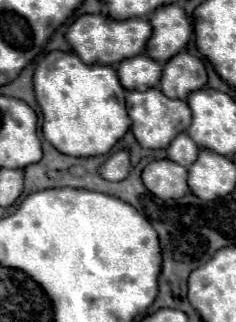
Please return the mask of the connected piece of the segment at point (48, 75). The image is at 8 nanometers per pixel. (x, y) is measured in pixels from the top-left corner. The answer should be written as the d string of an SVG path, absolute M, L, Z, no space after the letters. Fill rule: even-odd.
M50 51L36 65L34 91L44 115L42 133L64 155L104 155L132 125L124 107L126 91L116 71L110 65L86 65L72 51Z

